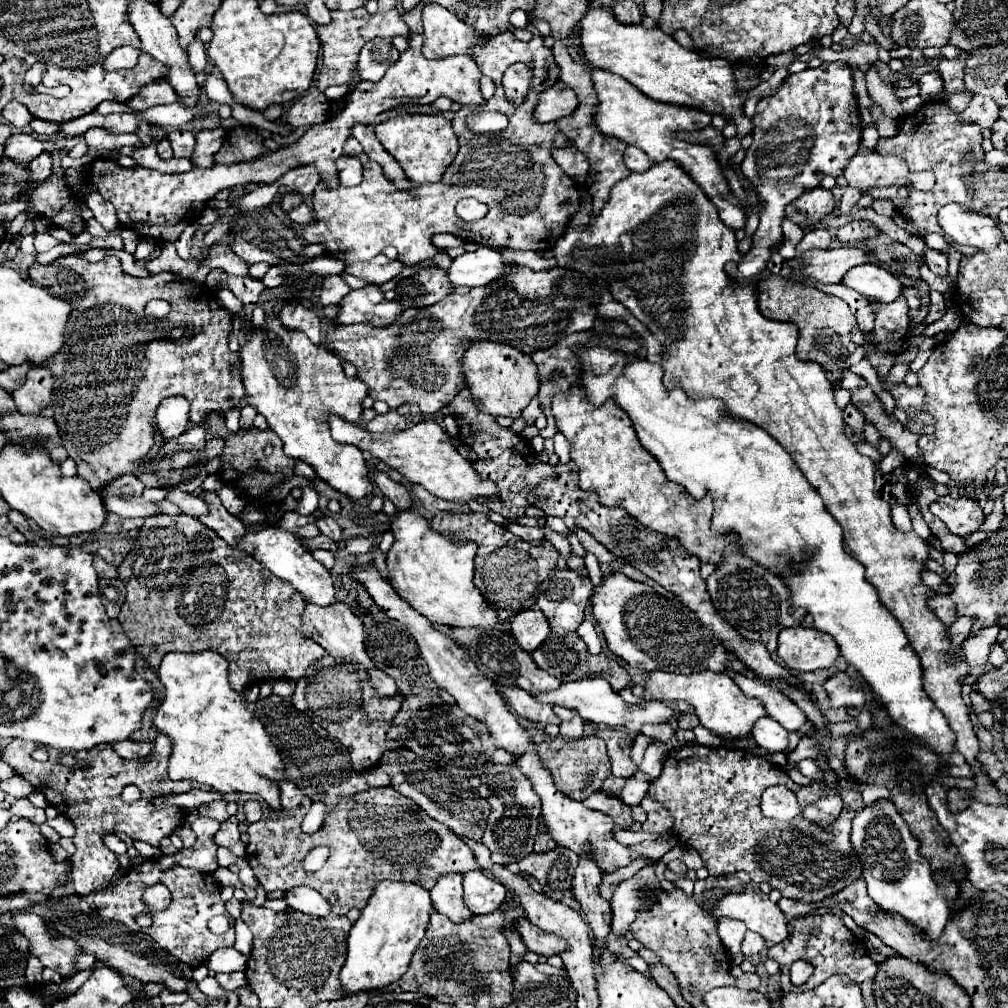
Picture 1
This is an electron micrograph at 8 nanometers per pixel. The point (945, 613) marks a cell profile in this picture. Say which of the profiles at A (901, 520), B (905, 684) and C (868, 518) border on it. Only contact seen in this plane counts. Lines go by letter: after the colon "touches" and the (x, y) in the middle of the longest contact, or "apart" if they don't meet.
A: apart
B: apart
C: touches (932, 611)

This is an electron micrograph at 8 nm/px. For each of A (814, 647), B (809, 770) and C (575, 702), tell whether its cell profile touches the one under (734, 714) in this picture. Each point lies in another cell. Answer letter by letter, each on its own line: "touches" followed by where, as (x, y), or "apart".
A: apart
B: apart
C: touches (657, 700)

